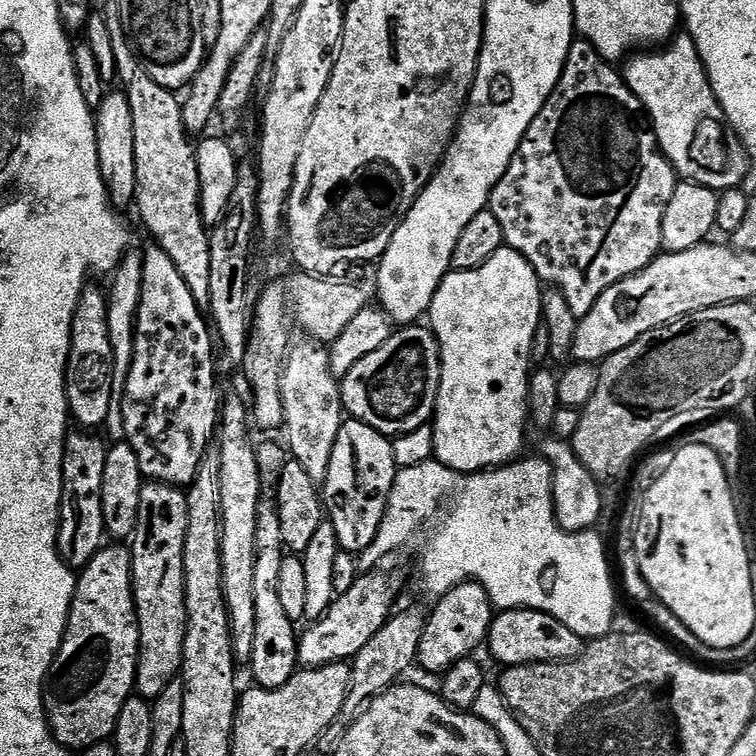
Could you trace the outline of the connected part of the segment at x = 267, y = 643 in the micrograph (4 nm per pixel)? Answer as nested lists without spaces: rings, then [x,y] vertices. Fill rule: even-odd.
[[[261,499],[257,508],[257,532],[256,532],[256,561],[254,562],[254,644],[250,663],[250,670],[257,685],[261,688],[277,688],[286,686],[292,675],[298,671],[296,658],[296,645],[298,643],[298,628],[290,618],[286,618],[286,612],[282,610],[282,602],[278,599],[278,574],[282,571],[282,562],[286,555],[282,542],[282,526],[278,522],[278,510],[271,499]]]

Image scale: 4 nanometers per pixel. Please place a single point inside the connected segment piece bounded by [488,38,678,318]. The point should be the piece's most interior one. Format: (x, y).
(582, 200)

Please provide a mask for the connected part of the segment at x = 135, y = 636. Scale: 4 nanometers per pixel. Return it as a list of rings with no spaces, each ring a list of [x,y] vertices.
[[[105,546],[79,573],[76,581],[76,593],[68,611],[68,628],[64,632],[64,641],[60,643],[58,654],[52,663],[52,669],[44,680],[44,713],[48,716],[48,726],[58,743],[69,750],[83,750],[95,744],[105,743],[115,733],[118,714],[122,714],[122,706],[133,695],[136,687],[136,663],[140,657],[140,627],[136,621],[136,599],[132,596],[132,554],[124,546]]]

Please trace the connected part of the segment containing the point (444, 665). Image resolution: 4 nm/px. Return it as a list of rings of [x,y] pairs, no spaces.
[[[466,580],[455,584],[449,592],[435,601],[436,609],[427,613],[422,642],[418,642],[416,664],[424,672],[443,674],[460,659],[473,655],[475,648],[483,649],[492,625],[494,605],[488,592],[475,580]]]

